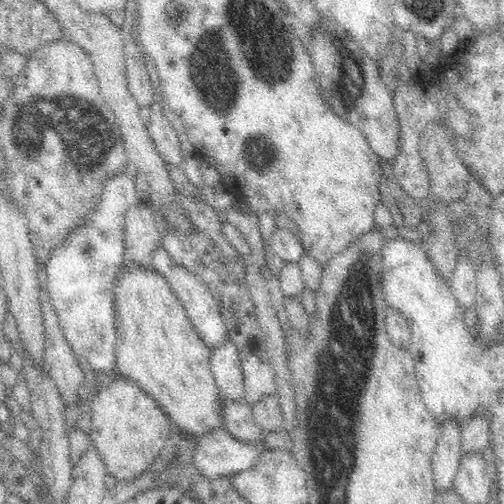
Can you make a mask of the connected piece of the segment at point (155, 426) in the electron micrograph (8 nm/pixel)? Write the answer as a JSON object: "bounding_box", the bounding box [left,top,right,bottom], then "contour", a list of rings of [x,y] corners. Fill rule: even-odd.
{"bounding_box":[88,375,173,484],"contour":[[[109,375],[105,386],[96,394],[96,402],[92,402],[93,416],[88,436],[102,454],[106,472],[114,475],[116,482],[121,484],[147,470],[164,448],[173,428],[168,414],[136,382],[120,376],[112,380],[112,375]]]}

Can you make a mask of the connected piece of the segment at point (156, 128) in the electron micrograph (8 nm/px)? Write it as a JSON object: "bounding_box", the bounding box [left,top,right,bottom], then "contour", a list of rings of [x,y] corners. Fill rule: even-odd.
{"bounding_box":[147,100,185,168],"contour":[[[156,100],[150,106],[150,123],[147,129],[157,153],[164,161],[164,164],[174,168],[182,168],[185,161],[182,155],[182,145],[180,145],[179,133],[172,127],[170,121],[164,115],[165,106],[160,100]]]}

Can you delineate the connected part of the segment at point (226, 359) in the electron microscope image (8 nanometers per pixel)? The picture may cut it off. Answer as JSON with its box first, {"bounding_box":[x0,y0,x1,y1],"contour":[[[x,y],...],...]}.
{"bounding_box":[208,338,244,402],"contour":[[[227,338],[210,350],[208,358],[220,399],[231,402],[244,399],[241,360],[236,344]]]}

